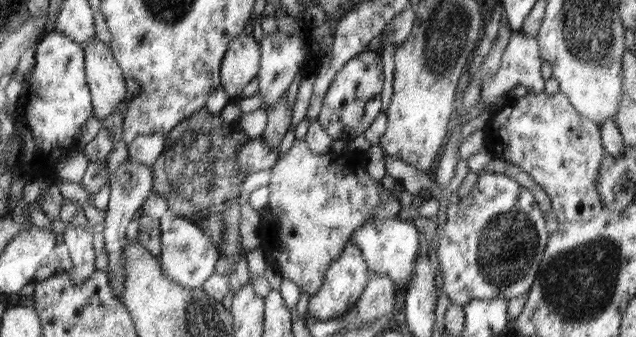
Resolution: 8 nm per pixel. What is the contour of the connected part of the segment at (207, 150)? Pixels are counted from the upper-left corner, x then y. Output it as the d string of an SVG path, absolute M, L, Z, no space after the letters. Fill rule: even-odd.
M204 107L180 121L174 129L166 134L166 140L167 145L163 155L151 167L154 170L154 191L167 201L172 213L178 217L187 217L190 221L200 224L222 255L222 235L225 235L223 209L233 195L244 196L241 193L241 186L245 177L239 176L237 172L237 153L248 142L248 136L240 128L237 128L236 121L227 124L221 117L212 115L212 111Z

